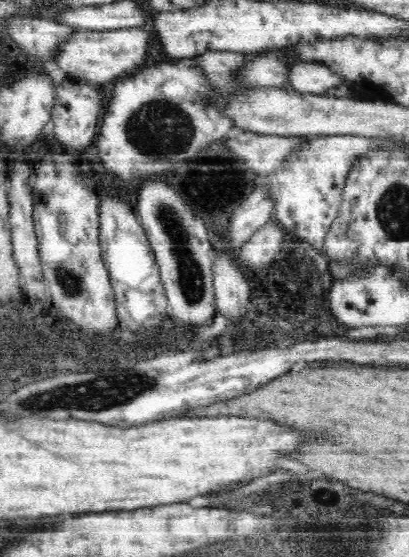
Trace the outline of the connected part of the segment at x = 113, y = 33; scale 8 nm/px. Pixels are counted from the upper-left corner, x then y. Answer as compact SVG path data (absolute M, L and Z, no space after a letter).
M143 28L113 29L111 31L91 31L77 30L63 39L57 54L52 57L53 65L61 69L62 73L72 80L81 79L89 83L105 83L111 81L131 69L137 69L147 51L148 47L147 31Z

